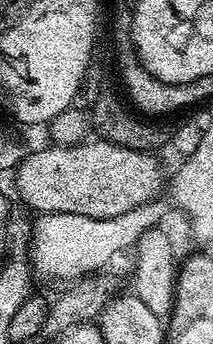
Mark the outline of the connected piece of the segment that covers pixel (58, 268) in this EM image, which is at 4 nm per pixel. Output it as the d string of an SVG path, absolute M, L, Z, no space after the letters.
M155 202L138 205L130 213L118 217L95 219L82 217L74 213L57 215L41 214L36 223L36 232L32 235L32 259L30 266L37 276L44 279L68 279L75 281L91 276L99 267L104 267L115 255L124 250L135 248L144 231L157 226Z

